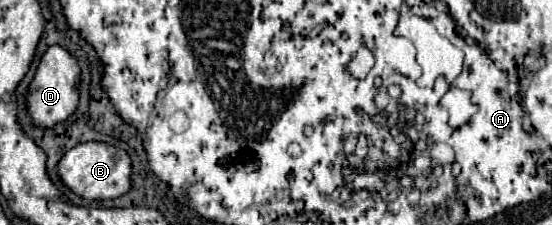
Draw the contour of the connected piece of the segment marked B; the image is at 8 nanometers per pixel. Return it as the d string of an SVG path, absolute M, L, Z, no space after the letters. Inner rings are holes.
M81 143L69 149L57 163L57 171L63 185L87 201L115 199L125 195L131 187L131 161L127 153L105 143Z

